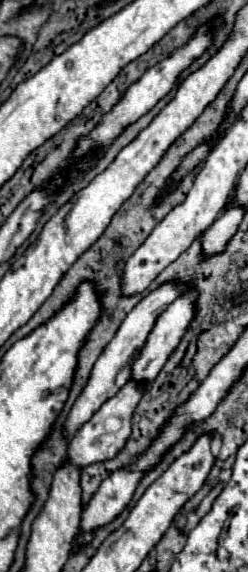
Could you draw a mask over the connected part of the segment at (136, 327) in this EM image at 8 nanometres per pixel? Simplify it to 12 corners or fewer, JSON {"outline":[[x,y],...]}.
{"outline":[[160,285],[122,321],[64,423],[72,437],[130,381],[156,317],[186,291]]}

